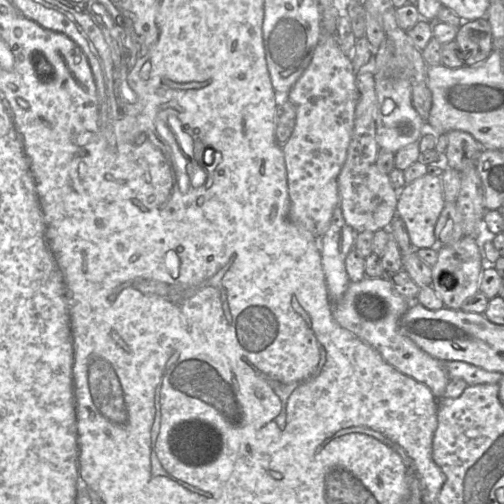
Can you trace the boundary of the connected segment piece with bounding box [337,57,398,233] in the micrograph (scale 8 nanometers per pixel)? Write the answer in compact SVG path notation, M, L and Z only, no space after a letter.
M375 58L365 64L356 75L359 100L355 110L354 129L347 150L345 163L339 173L339 205L345 222L357 233L375 232L388 228L397 215L398 191L393 188L388 175L377 167L377 155L380 151L376 141L376 93L375 93Z

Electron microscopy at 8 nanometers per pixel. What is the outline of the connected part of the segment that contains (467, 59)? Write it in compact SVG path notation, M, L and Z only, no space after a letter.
M485 17L463 21L458 27L455 42L466 66L483 63L494 49L490 23Z

